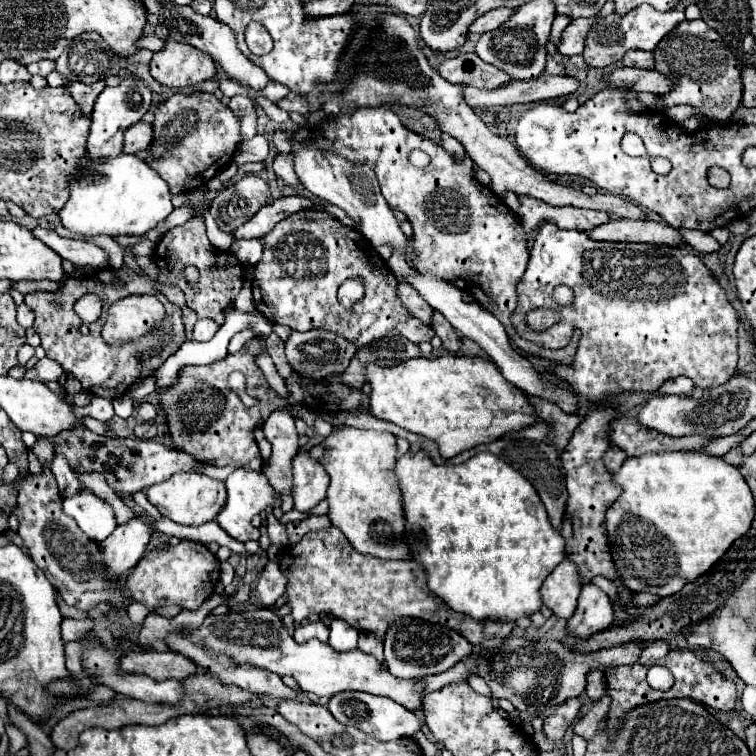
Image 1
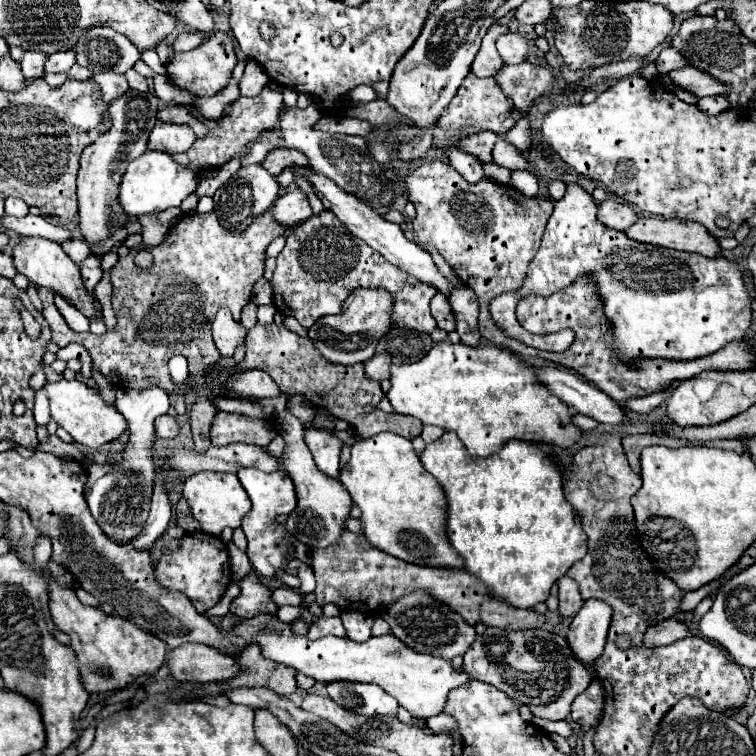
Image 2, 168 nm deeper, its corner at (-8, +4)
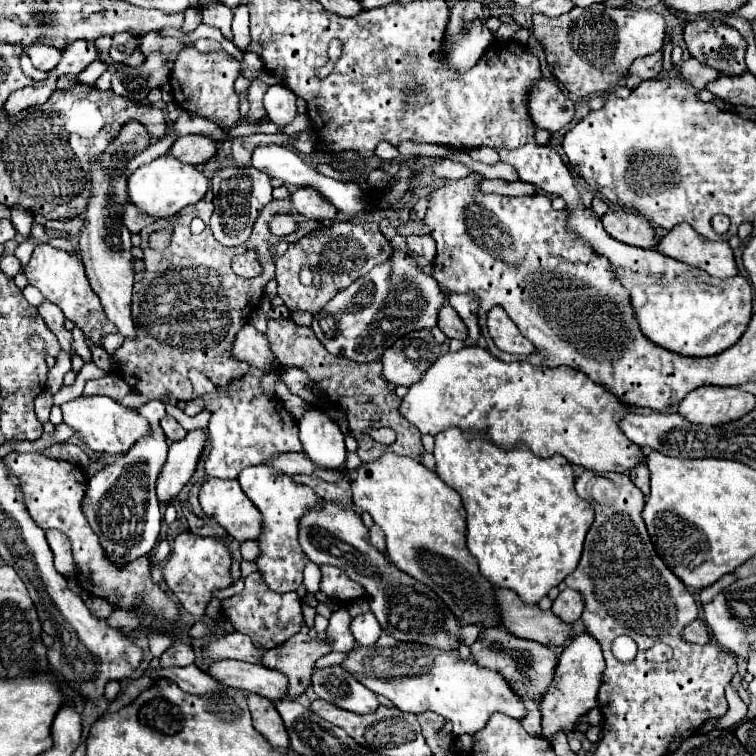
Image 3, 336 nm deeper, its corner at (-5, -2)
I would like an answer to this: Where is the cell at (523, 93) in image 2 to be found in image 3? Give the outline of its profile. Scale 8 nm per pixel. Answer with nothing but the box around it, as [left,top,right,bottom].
[528,78,574,132]

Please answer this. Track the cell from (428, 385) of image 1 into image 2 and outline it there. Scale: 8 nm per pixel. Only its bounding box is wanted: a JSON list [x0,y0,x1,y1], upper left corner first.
[387,340,583,456]

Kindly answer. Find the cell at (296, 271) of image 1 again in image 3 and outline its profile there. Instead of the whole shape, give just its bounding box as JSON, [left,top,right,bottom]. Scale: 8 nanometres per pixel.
[276,222,392,314]

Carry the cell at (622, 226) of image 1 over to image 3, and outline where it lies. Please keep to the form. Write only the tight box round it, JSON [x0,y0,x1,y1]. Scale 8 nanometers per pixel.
[656,224,738,278]

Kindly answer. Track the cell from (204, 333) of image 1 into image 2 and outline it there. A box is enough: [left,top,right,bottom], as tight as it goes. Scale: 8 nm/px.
[211,308,247,356]

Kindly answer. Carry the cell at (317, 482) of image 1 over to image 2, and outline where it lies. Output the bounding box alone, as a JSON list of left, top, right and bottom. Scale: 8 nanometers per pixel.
[305,426,343,478]

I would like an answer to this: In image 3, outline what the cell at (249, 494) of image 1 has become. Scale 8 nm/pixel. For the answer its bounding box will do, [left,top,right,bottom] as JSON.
[238,466,318,592]

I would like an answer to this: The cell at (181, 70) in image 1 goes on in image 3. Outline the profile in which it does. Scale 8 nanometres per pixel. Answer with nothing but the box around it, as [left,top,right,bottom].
[170,46,240,130]

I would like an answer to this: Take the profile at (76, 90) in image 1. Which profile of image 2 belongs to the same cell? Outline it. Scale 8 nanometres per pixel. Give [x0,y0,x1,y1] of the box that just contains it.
[93,72,129,100]

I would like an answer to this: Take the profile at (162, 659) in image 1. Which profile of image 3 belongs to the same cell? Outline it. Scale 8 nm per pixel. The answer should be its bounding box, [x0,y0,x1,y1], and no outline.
[206,660,286,700]

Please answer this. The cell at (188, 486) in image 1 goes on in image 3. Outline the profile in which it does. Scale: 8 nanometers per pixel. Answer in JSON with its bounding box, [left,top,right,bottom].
[200,478,260,540]

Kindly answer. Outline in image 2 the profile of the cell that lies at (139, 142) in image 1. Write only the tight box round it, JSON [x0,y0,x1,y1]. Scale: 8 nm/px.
[149,124,197,152]

